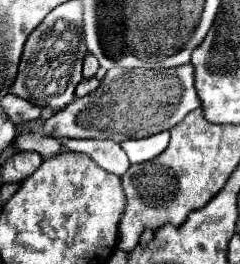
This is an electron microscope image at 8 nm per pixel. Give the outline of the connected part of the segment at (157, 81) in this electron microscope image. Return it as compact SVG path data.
M181 65L171 69L109 69L101 85L85 95L77 97L73 105L57 111L45 121L45 131L51 137L75 137L75 139L111 139L123 143L127 139L151 137L155 133L175 127L187 113L201 107L193 85L193 65Z

